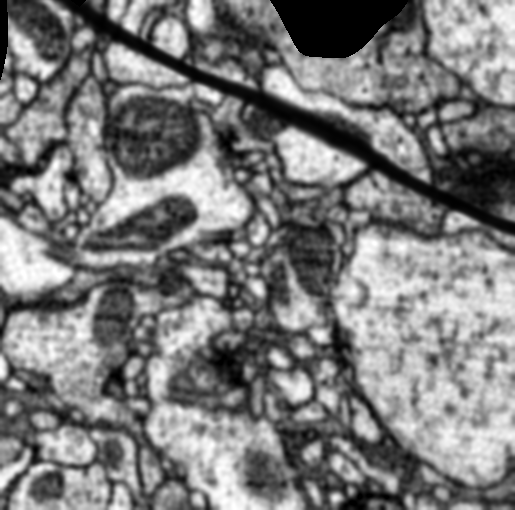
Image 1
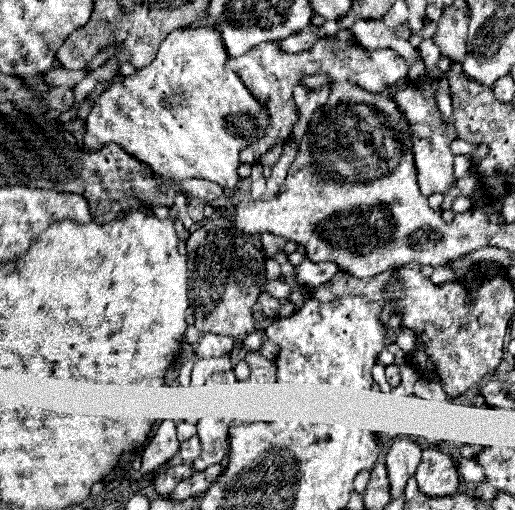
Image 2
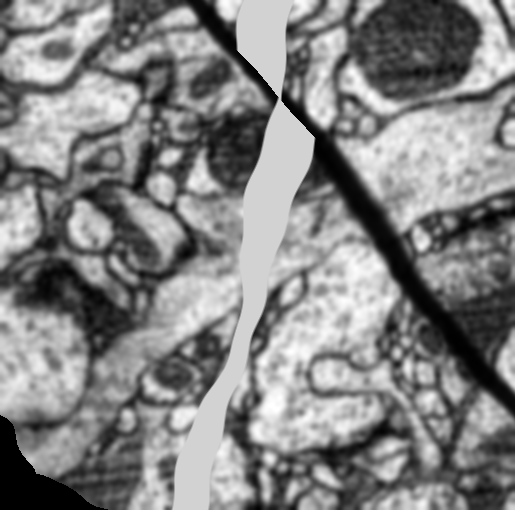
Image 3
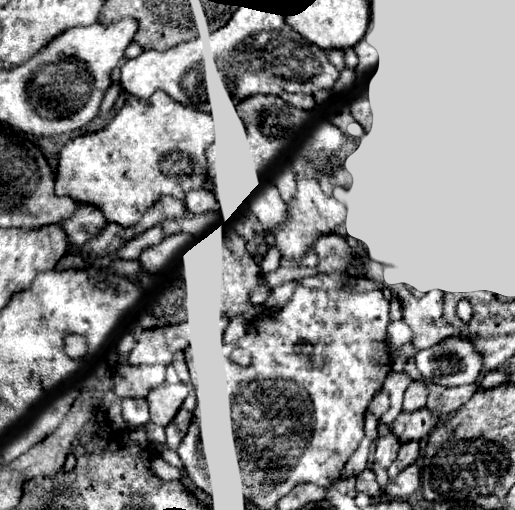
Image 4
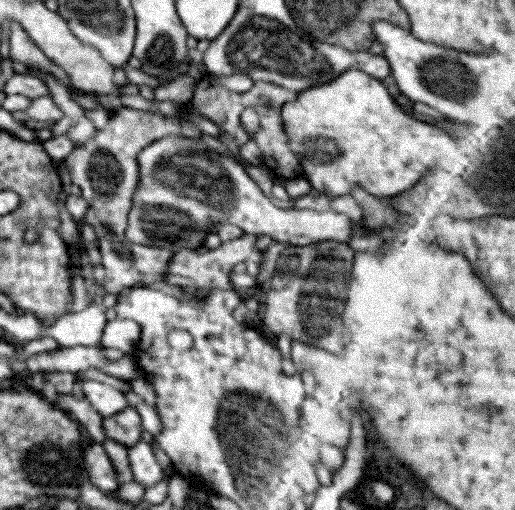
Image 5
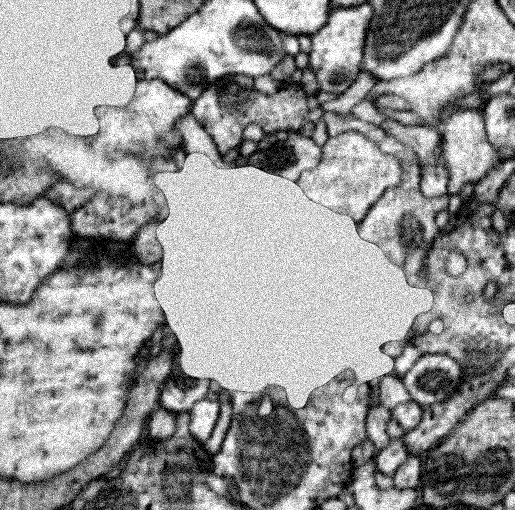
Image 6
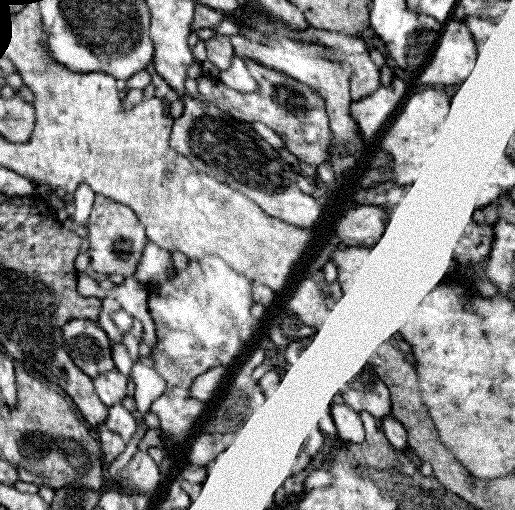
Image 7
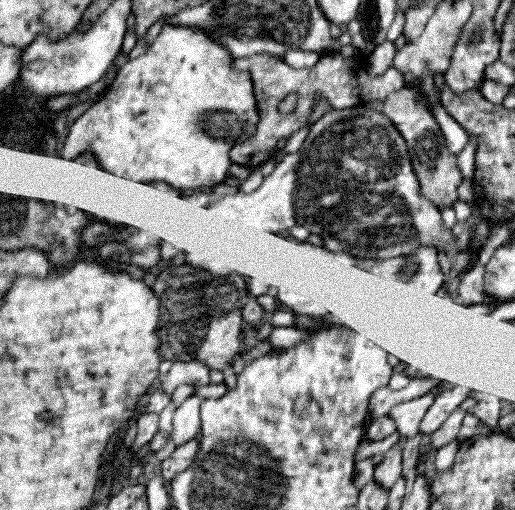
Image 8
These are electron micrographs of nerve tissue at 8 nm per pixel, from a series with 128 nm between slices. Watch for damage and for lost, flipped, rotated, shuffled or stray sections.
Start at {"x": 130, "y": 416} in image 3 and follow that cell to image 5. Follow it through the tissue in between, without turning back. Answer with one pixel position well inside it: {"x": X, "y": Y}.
{"x": 331, "y": 458}

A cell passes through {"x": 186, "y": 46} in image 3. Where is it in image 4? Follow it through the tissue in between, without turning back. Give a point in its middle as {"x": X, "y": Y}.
{"x": 279, "y": 131}

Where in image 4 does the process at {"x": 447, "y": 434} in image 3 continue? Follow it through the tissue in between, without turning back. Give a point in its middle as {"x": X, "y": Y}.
{"x": 408, "y": 452}

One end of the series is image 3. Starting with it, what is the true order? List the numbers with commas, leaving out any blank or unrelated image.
3, 7, 6, 4, 5, 8, 2, 1

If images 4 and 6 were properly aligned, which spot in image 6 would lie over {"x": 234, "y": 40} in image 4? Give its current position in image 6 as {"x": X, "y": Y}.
{"x": 216, "y": 27}

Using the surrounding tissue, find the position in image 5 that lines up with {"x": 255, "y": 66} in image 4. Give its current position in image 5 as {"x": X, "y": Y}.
{"x": 273, "y": 54}

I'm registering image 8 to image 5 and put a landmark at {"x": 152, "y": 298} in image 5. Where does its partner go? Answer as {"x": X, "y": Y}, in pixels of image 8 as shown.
{"x": 366, "y": 345}

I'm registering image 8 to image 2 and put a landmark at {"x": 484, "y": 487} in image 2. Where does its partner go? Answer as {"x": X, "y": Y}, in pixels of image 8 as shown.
{"x": 472, "y": 484}

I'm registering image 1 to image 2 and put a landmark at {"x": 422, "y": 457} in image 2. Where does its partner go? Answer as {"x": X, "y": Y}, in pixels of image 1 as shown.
{"x": 92, "y": 429}

